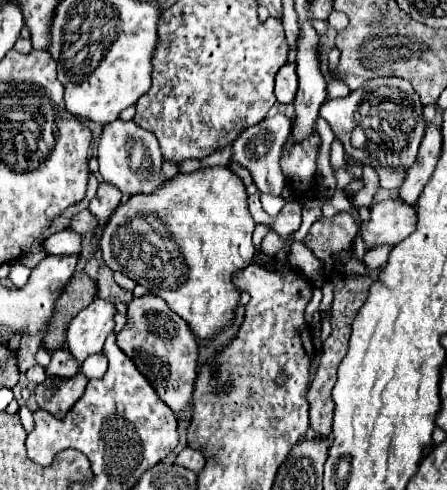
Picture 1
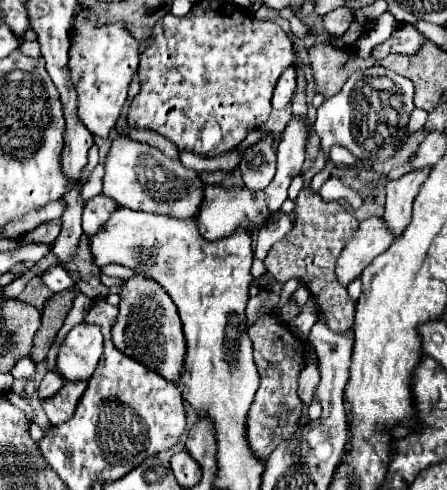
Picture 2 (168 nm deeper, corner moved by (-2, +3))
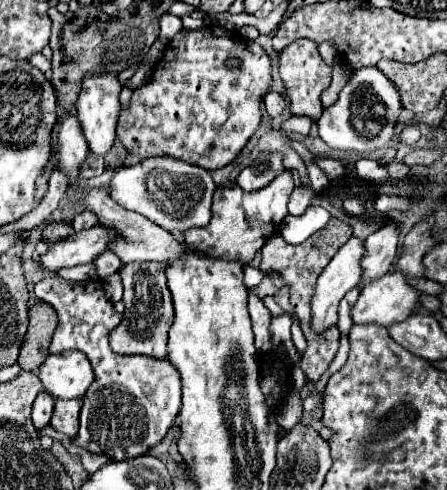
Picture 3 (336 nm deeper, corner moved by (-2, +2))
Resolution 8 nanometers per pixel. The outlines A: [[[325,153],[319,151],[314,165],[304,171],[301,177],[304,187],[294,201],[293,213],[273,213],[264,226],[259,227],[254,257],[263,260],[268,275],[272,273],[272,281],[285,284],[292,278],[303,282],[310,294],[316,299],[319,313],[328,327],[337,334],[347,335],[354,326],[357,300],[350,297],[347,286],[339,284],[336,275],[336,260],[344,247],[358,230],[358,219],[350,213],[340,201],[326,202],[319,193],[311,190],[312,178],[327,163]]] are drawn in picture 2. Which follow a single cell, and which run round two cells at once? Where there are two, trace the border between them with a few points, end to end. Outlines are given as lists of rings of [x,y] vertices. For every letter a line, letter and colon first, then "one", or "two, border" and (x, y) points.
A: two, border (294, 219), (293, 227), (267, 251), (263, 260)

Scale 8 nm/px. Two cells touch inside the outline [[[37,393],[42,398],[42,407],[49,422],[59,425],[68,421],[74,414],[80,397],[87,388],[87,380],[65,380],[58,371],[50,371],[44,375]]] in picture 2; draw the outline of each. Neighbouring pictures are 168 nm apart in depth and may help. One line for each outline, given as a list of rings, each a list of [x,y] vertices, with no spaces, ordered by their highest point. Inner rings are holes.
[[[48,370],[43,378],[44,379],[42,379],[42,382],[39,384],[40,386],[37,388],[37,393],[42,399],[54,395],[66,382],[64,377],[61,376],[61,373],[55,370]]]
[[[67,380],[54,395],[42,399],[43,410],[52,426],[64,423],[72,417],[86,388],[87,380]]]

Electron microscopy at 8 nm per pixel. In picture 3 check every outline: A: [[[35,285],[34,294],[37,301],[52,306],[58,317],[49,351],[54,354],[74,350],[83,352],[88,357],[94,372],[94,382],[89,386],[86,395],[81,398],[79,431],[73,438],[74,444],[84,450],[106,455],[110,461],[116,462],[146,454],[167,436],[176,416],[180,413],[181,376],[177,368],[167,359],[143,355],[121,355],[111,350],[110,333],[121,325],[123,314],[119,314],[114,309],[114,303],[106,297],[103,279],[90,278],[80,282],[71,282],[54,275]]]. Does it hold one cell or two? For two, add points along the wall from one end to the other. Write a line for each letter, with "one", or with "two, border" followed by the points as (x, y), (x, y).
A: one

